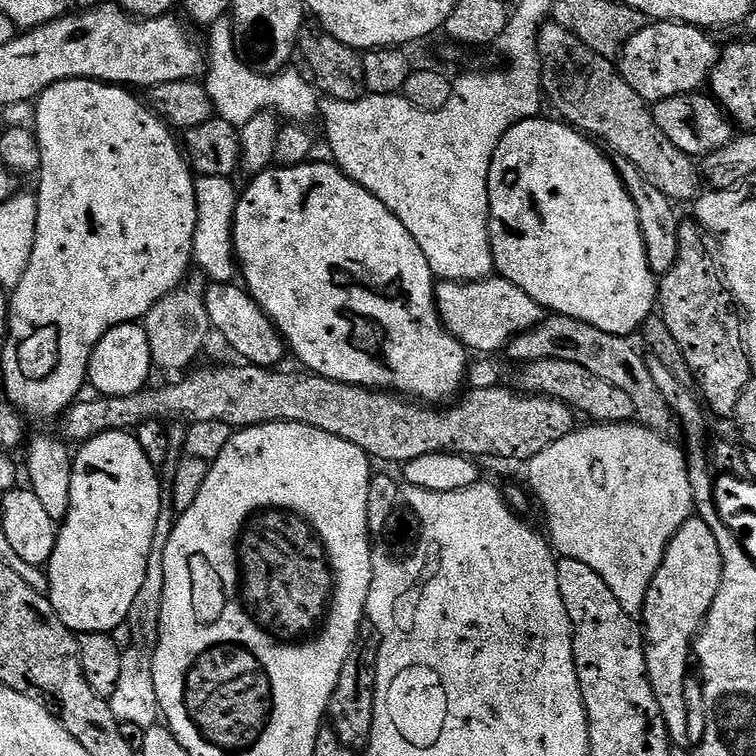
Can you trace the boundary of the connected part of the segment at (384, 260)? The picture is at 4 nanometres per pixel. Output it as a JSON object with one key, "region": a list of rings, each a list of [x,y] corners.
{"region":[[[312,163],[295,164],[289,168],[269,166],[263,172],[255,173],[249,179],[252,181],[249,182],[248,189],[245,192],[243,189],[239,193],[236,212],[233,215],[232,240],[235,259],[238,261],[239,275],[241,277],[244,275],[243,287],[255,300],[257,306],[272,319],[272,323],[284,337],[284,343],[290,349],[291,355],[293,352],[304,363],[301,365],[307,371],[313,372],[315,376],[373,390],[395,390],[405,397],[415,398],[420,402],[440,402],[436,400],[448,399],[451,401],[461,391],[460,383],[465,383],[470,356],[464,345],[458,343],[444,329],[444,324],[440,321],[436,310],[436,284],[432,275],[432,267],[426,254],[422,254],[422,246],[418,246],[418,242],[414,242],[410,230],[406,230],[406,226],[402,226],[402,222],[398,222],[396,215],[385,204],[378,202],[378,198],[374,198],[374,194],[370,194],[370,190],[366,190],[358,182],[354,182],[346,173],[336,167],[335,163]]]}

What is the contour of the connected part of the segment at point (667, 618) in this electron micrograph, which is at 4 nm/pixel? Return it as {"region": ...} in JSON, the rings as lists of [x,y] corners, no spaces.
{"region":[[[689,518],[685,524],[676,532],[676,536],[668,543],[668,553],[662,558],[662,566],[658,570],[658,574],[654,574],[652,584],[648,588],[646,594],[646,602],[642,613],[642,631],[644,633],[644,657],[646,658],[646,670],[650,673],[652,689],[660,703],[662,710],[662,718],[668,722],[668,735],[677,738],[684,732],[684,655],[689,655],[690,649],[694,644],[694,634],[699,633],[703,623],[708,618],[708,607],[714,602],[716,597],[716,589],[722,582],[722,554],[716,551],[716,539],[714,538],[714,530],[710,530],[706,526],[706,522],[699,518]]]}

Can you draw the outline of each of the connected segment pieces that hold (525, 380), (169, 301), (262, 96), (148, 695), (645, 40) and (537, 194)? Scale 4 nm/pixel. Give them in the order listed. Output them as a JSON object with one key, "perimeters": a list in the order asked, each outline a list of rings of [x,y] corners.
{"perimeters":[[[[534,360],[527,365],[528,368],[520,376],[519,387],[525,393],[535,394],[538,396],[549,396],[555,400],[561,400],[566,406],[570,406],[573,412],[581,417],[589,416],[589,421],[596,424],[626,424],[636,420],[636,411],[634,402],[623,390],[618,390],[618,386],[610,386],[610,382],[602,382],[590,370],[582,370],[582,366],[574,366],[574,362],[558,362],[557,360]]],[[[189,279],[161,298],[145,314],[142,321],[142,326],[146,330],[146,338],[150,338],[150,354],[153,365],[157,369],[165,368],[168,372],[176,372],[175,374],[183,373],[189,366],[197,363],[196,355],[203,350],[204,343],[208,340],[208,332],[213,331],[206,310],[202,284],[200,288],[198,281],[191,280]]],[[[216,36],[216,44],[206,44],[206,71],[202,83],[206,94],[210,94],[213,113],[231,124],[239,126],[250,122],[259,112],[274,112],[288,122],[304,122],[309,119],[307,116],[317,115],[321,97],[311,79],[307,75],[299,76],[294,69],[289,66],[274,76],[263,76],[241,58],[234,42],[228,44],[224,36]]],[[[161,503],[158,514],[158,526],[154,530],[154,546],[150,562],[146,566],[146,578],[142,581],[134,602],[130,605],[130,614],[126,621],[130,630],[130,642],[123,649],[122,670],[119,671],[118,686],[110,701],[112,713],[122,726],[128,724],[137,730],[151,728],[161,719],[158,702],[158,690],[154,690],[154,654],[160,641],[160,619],[162,618],[162,594],[164,593],[164,551],[166,542],[176,525],[174,509],[171,503]]],[[[670,20],[650,22],[638,30],[630,42],[626,42],[618,57],[620,77],[634,86],[643,100],[649,102],[686,96],[697,91],[701,87],[700,83],[709,79],[718,59],[718,47],[708,36],[711,35],[705,29],[697,28],[694,24]]],[[[533,118],[515,124],[498,142],[498,150],[494,150],[488,175],[488,247],[492,249],[491,263],[496,264],[497,270],[500,271],[497,273],[503,279],[518,286],[518,290],[526,290],[526,294],[530,294],[530,298],[534,298],[534,302],[538,302],[542,310],[557,316],[574,318],[590,326],[598,326],[598,330],[606,330],[606,334],[631,337],[632,332],[639,333],[643,329],[646,318],[653,315],[658,304],[658,278],[648,265],[642,226],[638,222],[638,210],[622,178],[616,172],[615,163],[611,159],[608,161],[599,152],[601,149],[585,133],[577,132],[572,125],[559,118],[544,119]]]]}

